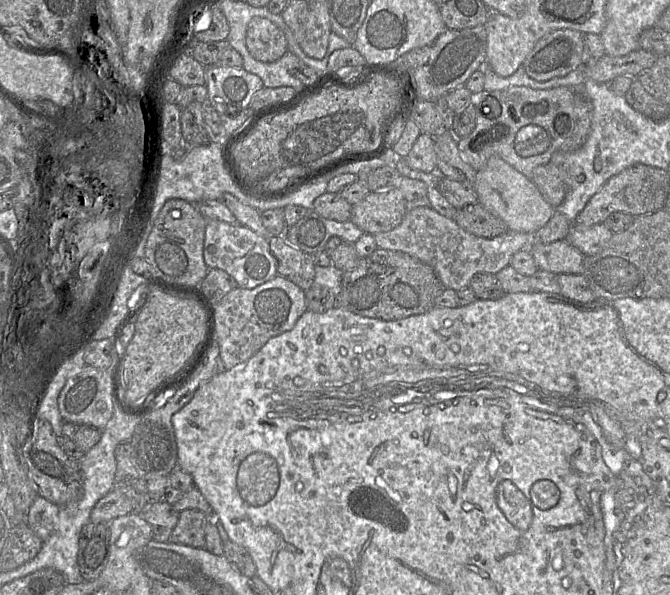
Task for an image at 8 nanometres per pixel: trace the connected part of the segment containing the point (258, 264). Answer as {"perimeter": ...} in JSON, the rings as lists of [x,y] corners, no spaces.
{"perimeter":[[[205,218],[203,257],[208,268],[225,271],[241,288],[253,289],[277,276],[269,241],[243,225],[231,225],[218,219]]]}

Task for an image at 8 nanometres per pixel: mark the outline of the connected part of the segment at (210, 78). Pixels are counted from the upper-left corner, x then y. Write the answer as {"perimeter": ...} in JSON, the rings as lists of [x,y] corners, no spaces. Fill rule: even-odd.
{"perimeter":[[[213,65],[206,67],[207,98],[219,115],[236,114],[249,106],[252,97],[263,87],[262,79],[243,67]]]}

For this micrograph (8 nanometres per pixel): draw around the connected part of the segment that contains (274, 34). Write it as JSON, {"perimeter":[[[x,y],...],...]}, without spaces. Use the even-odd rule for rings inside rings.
{"perimeter":[[[254,17],[249,22],[246,47],[261,62],[275,62],[288,51],[284,33],[273,22],[262,17]]]}

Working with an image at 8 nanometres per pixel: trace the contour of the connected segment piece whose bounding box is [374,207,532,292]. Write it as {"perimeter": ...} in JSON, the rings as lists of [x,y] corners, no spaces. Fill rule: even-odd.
{"perimeter":[[[420,207],[406,212],[402,222],[396,228],[388,232],[377,233],[374,235],[374,239],[378,248],[404,252],[429,265],[446,288],[458,292],[467,288],[476,274],[495,275],[508,266],[514,254],[530,246],[531,235],[508,230],[494,238],[479,237],[465,231],[453,219],[442,216],[432,207]]]}

